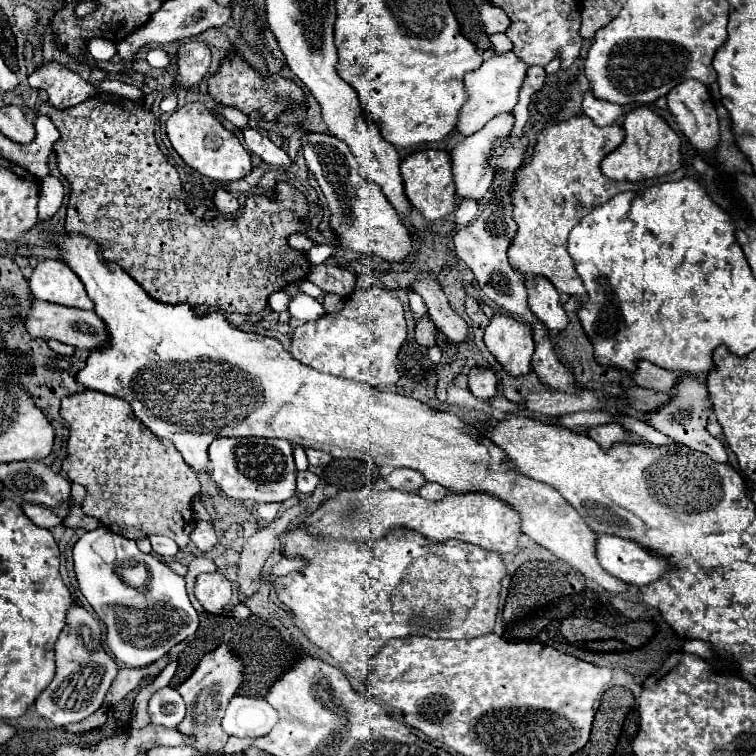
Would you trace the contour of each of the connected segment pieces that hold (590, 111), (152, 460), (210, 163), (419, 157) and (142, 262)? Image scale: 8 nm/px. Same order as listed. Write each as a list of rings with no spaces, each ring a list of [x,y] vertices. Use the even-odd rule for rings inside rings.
[[[586,91],[582,101],[582,113],[588,115],[598,127],[606,127],[606,125],[618,123],[622,109],[620,105],[612,105],[610,101],[600,101],[598,97],[592,97],[590,91]]]
[[[84,391],[74,393],[62,399],[60,417],[68,423],[68,447],[66,457],[62,461],[62,469],[66,477],[74,483],[80,483],[88,489],[88,497],[84,499],[84,513],[98,519],[112,533],[128,537],[128,539],[144,539],[148,535],[166,535],[178,543],[178,547],[188,545],[190,533],[194,531],[194,513],[192,513],[192,497],[200,491],[200,483],[196,473],[184,463],[180,453],[158,439],[150,429],[146,429],[140,421],[136,421],[132,407],[128,401],[112,395],[104,395],[100,391]]]
[[[186,103],[184,107],[176,109],[166,121],[166,135],[186,165],[210,179],[234,181],[246,177],[252,169],[250,155],[238,137],[232,131],[224,129],[218,117],[210,113],[202,103]]]
[[[442,149],[416,151],[400,163],[400,173],[404,179],[406,197],[428,221],[442,219],[456,209],[456,187],[452,179],[452,159],[448,151]]]
[[[96,95],[84,103],[78,103],[74,107],[68,107],[64,111],[54,109],[50,103],[42,103],[40,111],[42,115],[48,115],[54,125],[60,131],[60,139],[54,145],[54,153],[58,157],[58,169],[60,173],[66,177],[66,181],[72,187],[70,193],[70,203],[68,203],[68,213],[66,213],[66,221],[64,221],[64,229],[66,233],[80,233],[84,237],[90,237],[92,241],[96,241],[102,249],[102,257],[106,261],[118,263],[152,299],[162,301],[166,305],[176,305],[176,303],[188,303],[190,307],[208,307],[212,311],[220,311],[220,313],[260,313],[268,307],[268,297],[280,289],[284,289],[284,285],[290,285],[292,281],[300,281],[310,273],[310,261],[306,257],[306,253],[296,251],[288,245],[288,237],[294,233],[300,233],[302,229],[308,229],[308,203],[306,197],[288,181],[278,181],[276,183],[276,195],[274,199],[266,197],[266,195],[248,195],[246,203],[242,207],[242,213],[236,219],[226,219],[226,217],[214,217],[214,219],[198,219],[194,217],[186,203],[184,203],[184,191],[182,191],[182,181],[178,177],[178,171],[168,163],[166,155],[158,149],[156,139],[154,139],[154,115],[142,107],[140,103],[132,103],[130,99],[122,99],[122,97],[110,97],[110,95]]]

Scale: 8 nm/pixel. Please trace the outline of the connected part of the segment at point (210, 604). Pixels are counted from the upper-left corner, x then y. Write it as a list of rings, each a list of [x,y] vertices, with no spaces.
[[[218,571],[200,573],[196,577],[196,599],[208,613],[222,613],[222,609],[230,603],[230,597],[232,585]]]

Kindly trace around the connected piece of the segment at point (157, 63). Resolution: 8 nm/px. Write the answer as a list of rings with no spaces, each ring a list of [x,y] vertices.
[[[160,47],[150,49],[148,55],[146,55],[146,61],[148,61],[150,67],[156,67],[156,69],[166,69],[166,67],[170,65],[170,57],[168,57],[168,53],[166,53],[164,49],[160,49]]]

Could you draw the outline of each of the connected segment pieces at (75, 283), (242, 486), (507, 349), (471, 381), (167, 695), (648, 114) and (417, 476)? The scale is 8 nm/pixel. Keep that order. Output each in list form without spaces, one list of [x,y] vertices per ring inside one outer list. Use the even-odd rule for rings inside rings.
[[[60,259],[56,261],[40,261],[34,267],[30,277],[30,291],[34,299],[78,307],[78,309],[94,309],[94,303],[86,295],[86,289],[78,275]]]
[[[220,437],[214,439],[208,455],[214,465],[212,479],[220,491],[232,499],[250,503],[286,501],[296,493],[296,467],[292,457],[292,443],[284,439],[256,439],[256,437]]]
[[[492,315],[490,323],[486,325],[486,331],[484,331],[484,343],[492,351],[492,355],[500,361],[504,371],[508,371],[510,375],[524,375],[532,369],[530,359],[534,353],[534,339],[532,339],[532,331],[526,323],[520,323],[508,315]]]
[[[474,367],[468,373],[468,387],[480,399],[490,399],[498,393],[498,377],[492,369]]]
[[[168,685],[168,687],[158,689],[150,697],[150,701],[148,701],[148,715],[150,715],[152,723],[156,723],[156,725],[178,727],[178,723],[186,715],[186,703],[184,703],[182,695]]]
[[[640,107],[630,111],[624,121],[622,127],[626,131],[626,137],[622,141],[620,147],[616,147],[616,151],[608,153],[602,159],[602,173],[608,179],[614,181],[644,181],[644,179],[652,179],[652,177],[660,177],[660,175],[668,175],[674,173],[682,167],[682,155],[680,155],[680,137],[672,131],[672,127],[654,111]]]
[[[394,469],[392,473],[388,473],[384,477],[384,481],[398,491],[410,491],[410,493],[418,493],[418,489],[424,485],[424,477],[422,473],[416,473],[414,469]]]

